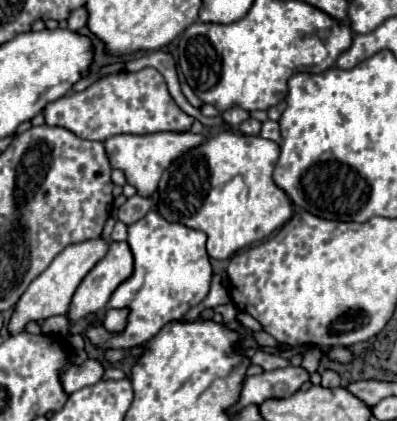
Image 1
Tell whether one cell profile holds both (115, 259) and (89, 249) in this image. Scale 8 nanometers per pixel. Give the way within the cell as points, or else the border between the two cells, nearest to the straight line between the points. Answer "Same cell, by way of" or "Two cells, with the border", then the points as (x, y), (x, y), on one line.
Two cells, with the border (68, 313), (76, 288), (84, 279), (84, 276), (108, 253), (110, 241)

